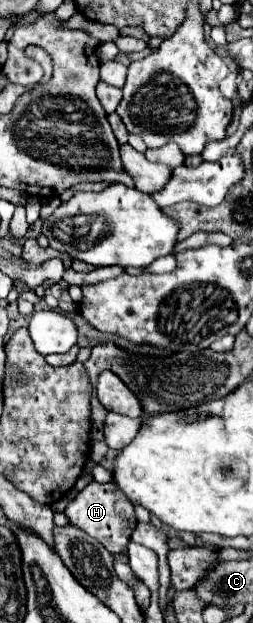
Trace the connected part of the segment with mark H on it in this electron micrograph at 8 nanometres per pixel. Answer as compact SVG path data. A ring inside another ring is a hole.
M91 481L83 491L79 491L75 495L75 499L69 501L69 505L65 507L65 515L71 523L75 523L75 527L81 527L87 535L95 537L113 555L119 555L119 553L127 551L129 537L131 537L131 533L137 525L133 505L127 503L127 499L123 499L123 495L119 495L119 491L115 491L113 483Z

